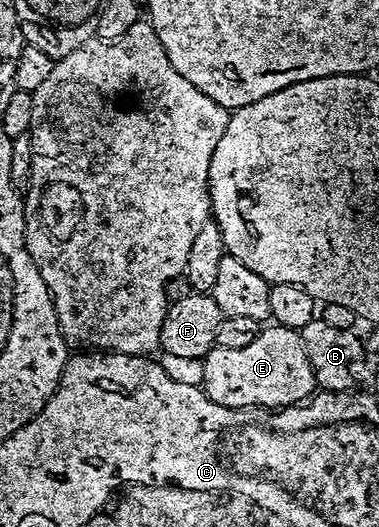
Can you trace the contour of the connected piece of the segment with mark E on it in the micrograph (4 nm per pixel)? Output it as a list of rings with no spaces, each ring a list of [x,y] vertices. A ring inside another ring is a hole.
[[[267,327],[249,346],[237,350],[214,347],[203,357],[205,378],[201,387],[210,400],[230,408],[282,410],[302,405],[316,391],[313,366],[305,354],[302,335],[294,328]]]

